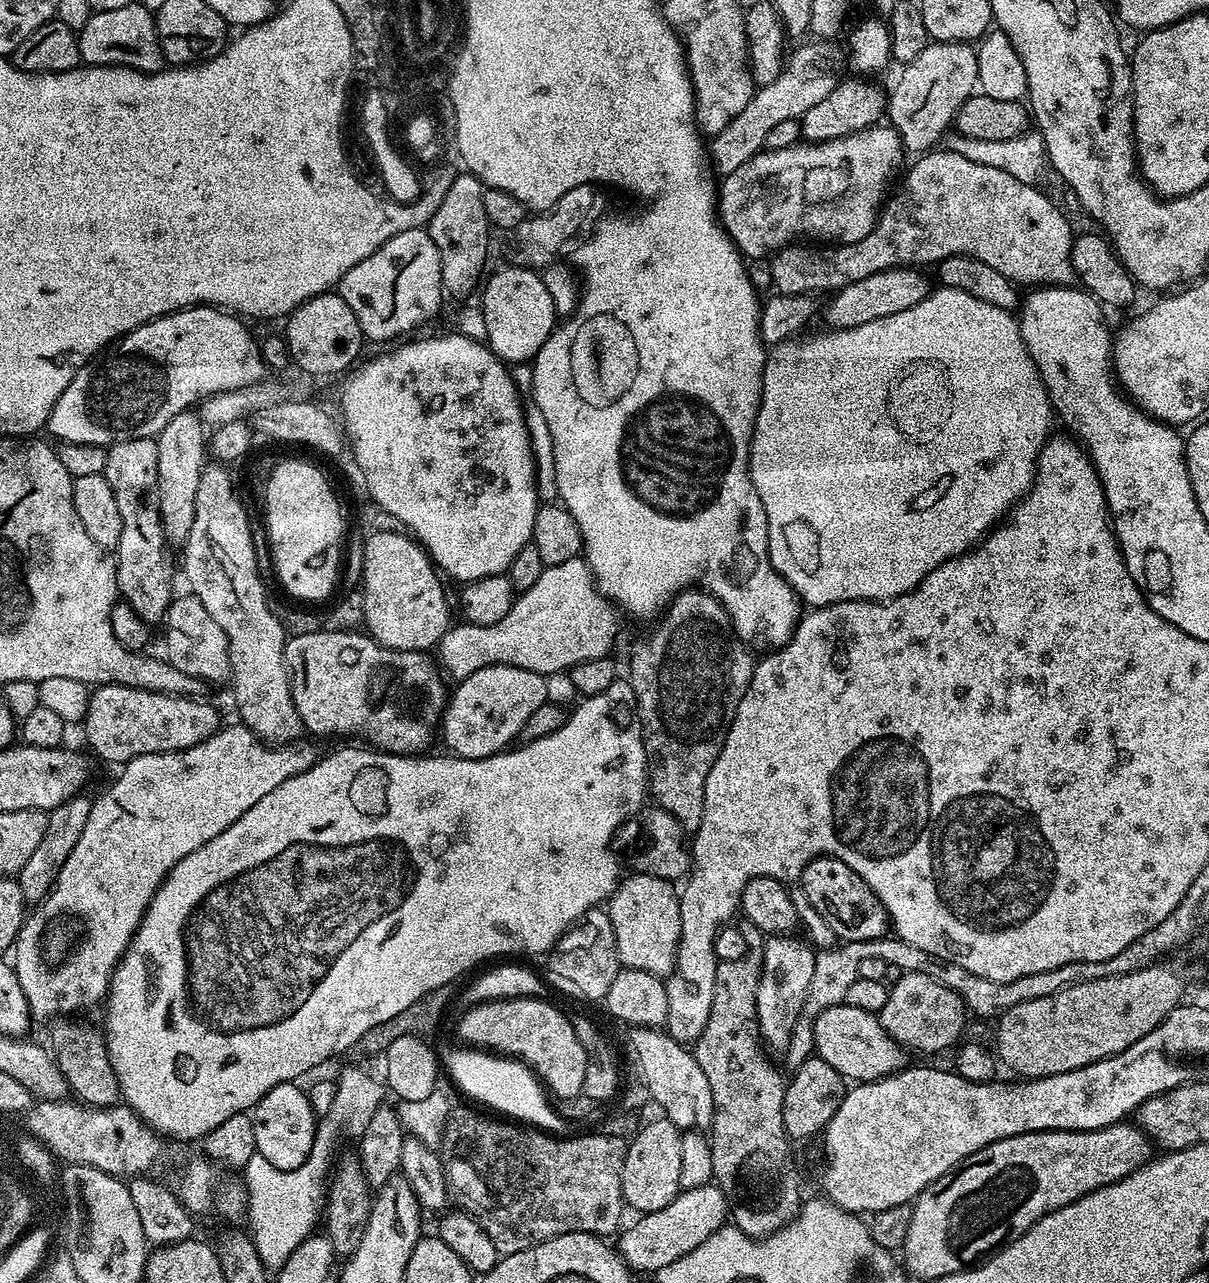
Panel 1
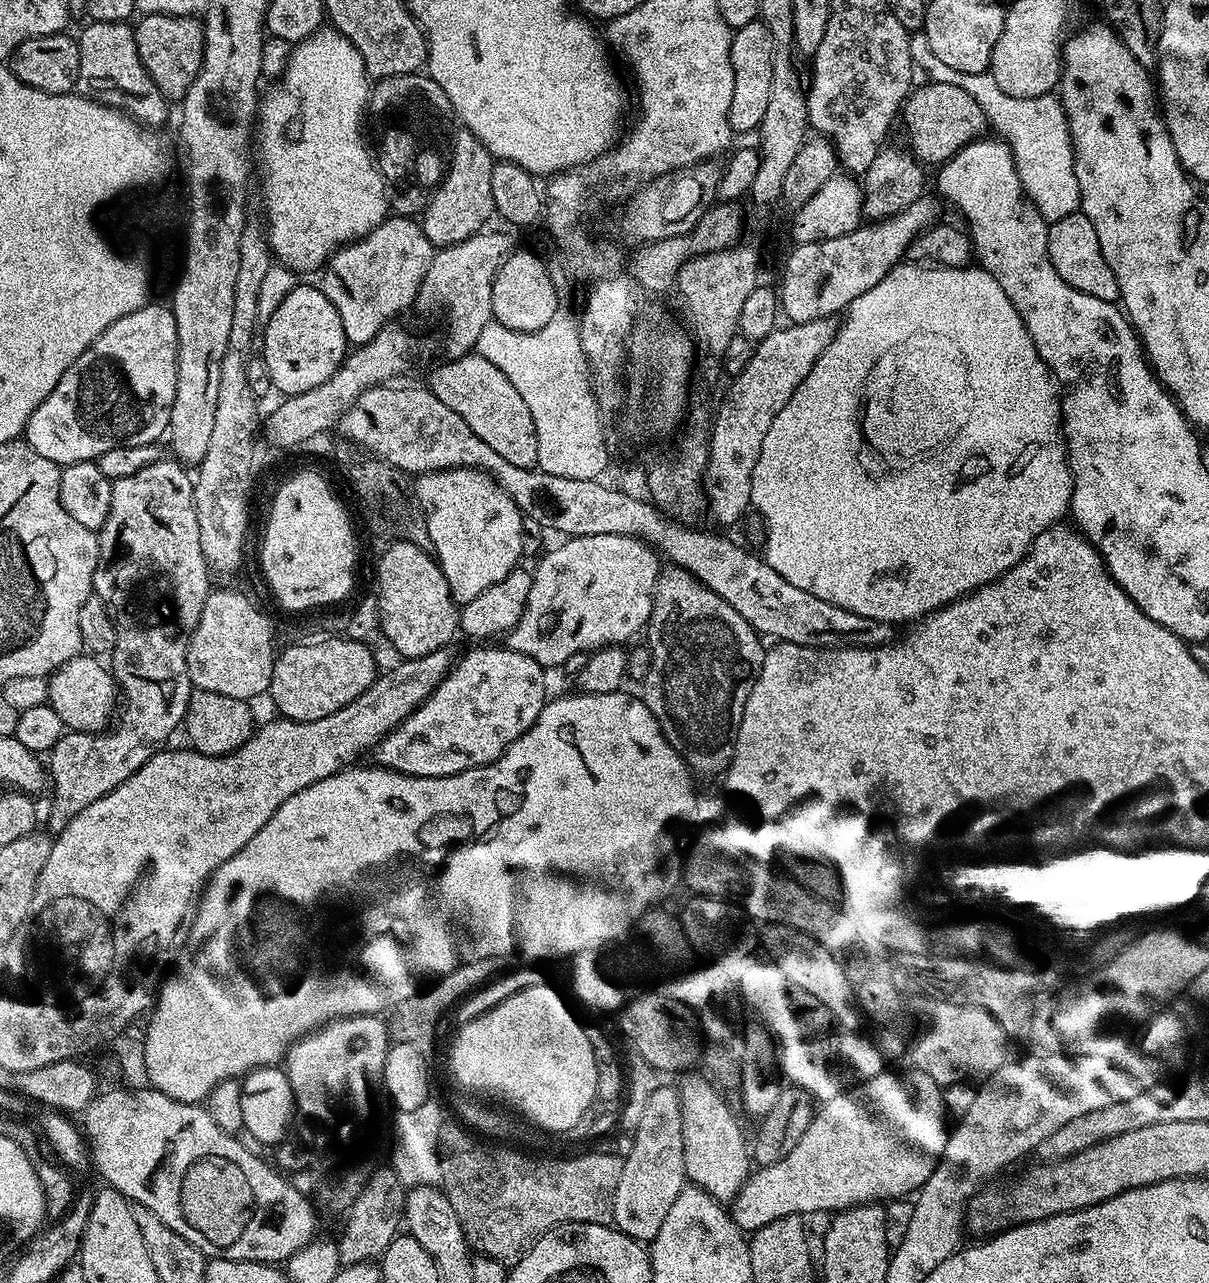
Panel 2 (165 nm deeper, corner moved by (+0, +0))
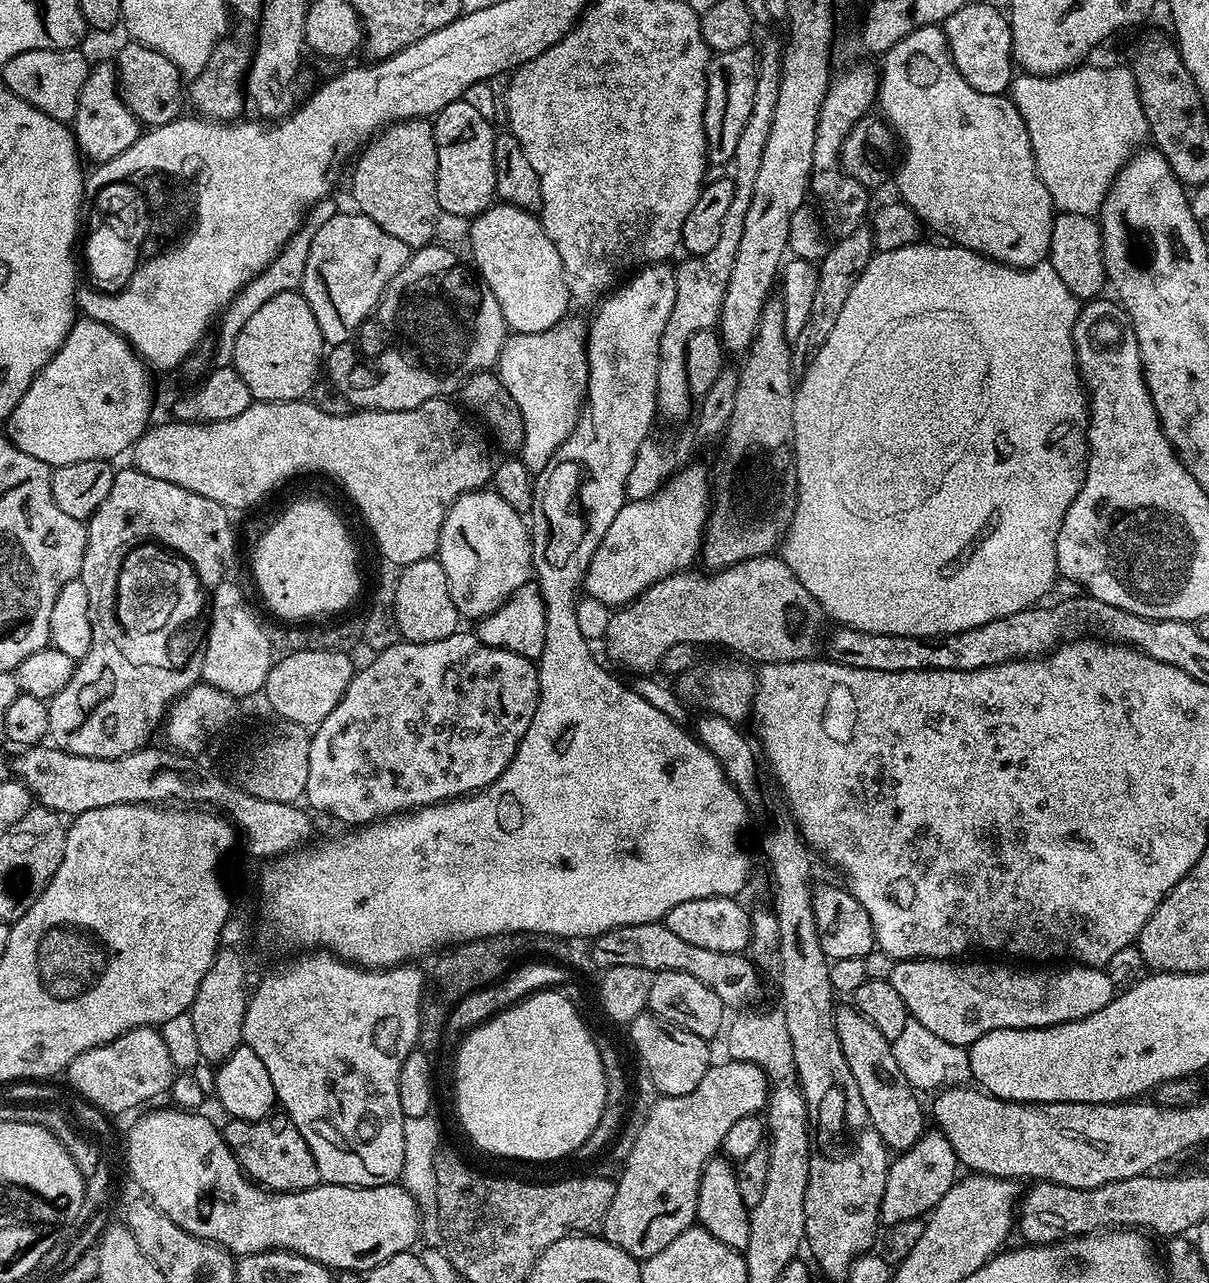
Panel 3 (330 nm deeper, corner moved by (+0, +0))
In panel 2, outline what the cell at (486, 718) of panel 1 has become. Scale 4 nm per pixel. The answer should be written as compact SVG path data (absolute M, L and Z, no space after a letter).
M507 646L472 647L476 648L470 649L461 660L459 657L441 684L376 745L375 763L379 767L422 778L442 778L462 770L481 768L483 764L493 764L521 734L530 730L546 703L545 669L534 662L534 658L518 654Z

